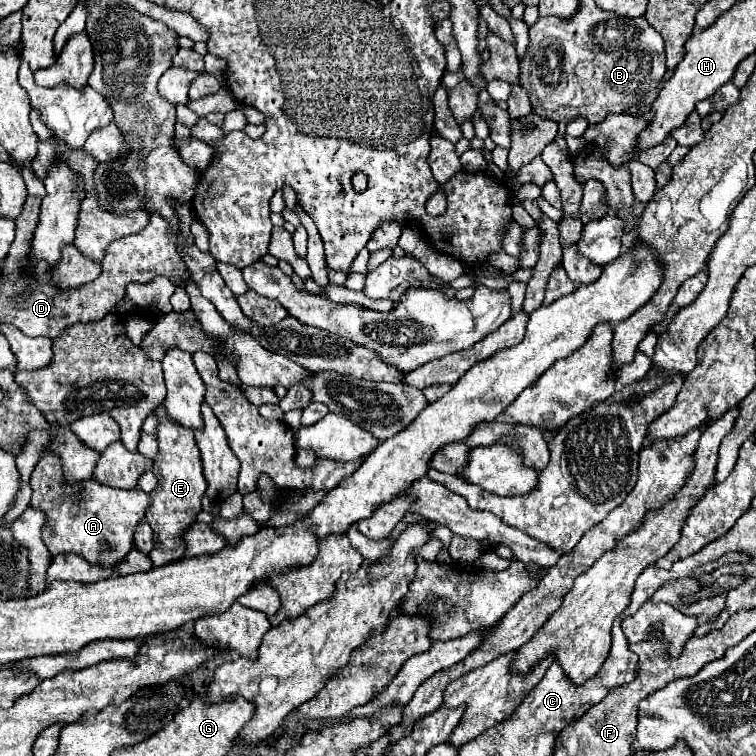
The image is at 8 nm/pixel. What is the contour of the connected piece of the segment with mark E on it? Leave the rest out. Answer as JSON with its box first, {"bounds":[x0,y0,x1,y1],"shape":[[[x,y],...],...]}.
{"bounds":[146,405,206,567],"shape":[[[158,405],[154,409],[154,415],[160,417],[160,425],[156,427],[158,455],[154,457],[154,469],[152,469],[152,473],[158,479],[158,485],[150,493],[150,507],[146,511],[146,521],[150,523],[156,541],[150,559],[154,567],[162,567],[176,559],[182,559],[184,555],[182,533],[188,529],[188,525],[196,521],[196,513],[202,509],[200,499],[206,491],[206,481],[202,475],[200,451],[196,449],[194,433],[190,429],[184,429],[184,425],[176,425],[176,421],[168,421],[168,417],[164,417],[164,405]]]}

